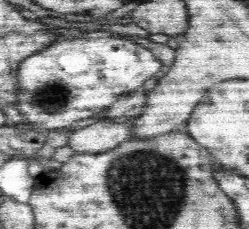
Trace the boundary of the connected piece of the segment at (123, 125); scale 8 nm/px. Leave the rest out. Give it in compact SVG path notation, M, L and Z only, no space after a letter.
M132 120L125 122L97 121L92 125L74 130L69 136L69 147L76 153L98 153L116 148L132 138Z

